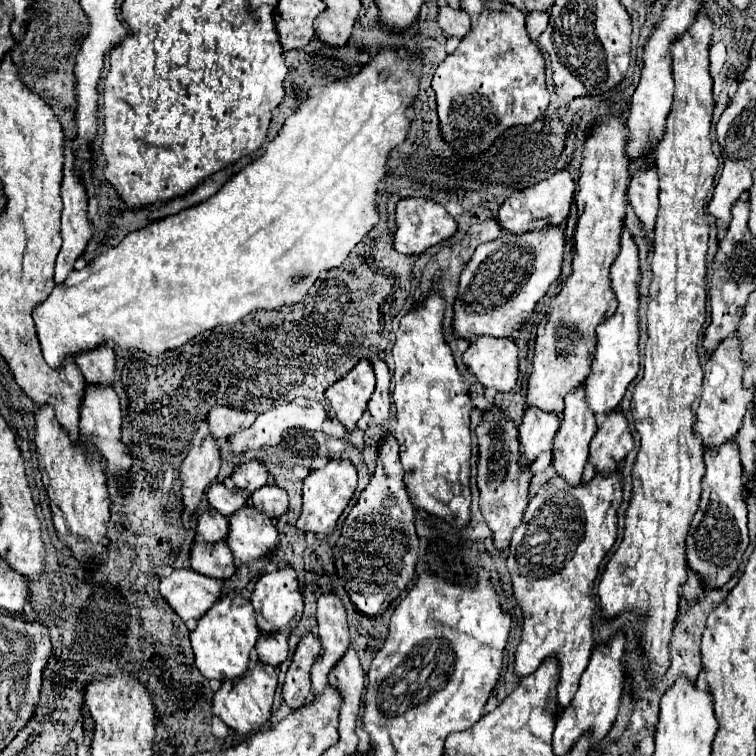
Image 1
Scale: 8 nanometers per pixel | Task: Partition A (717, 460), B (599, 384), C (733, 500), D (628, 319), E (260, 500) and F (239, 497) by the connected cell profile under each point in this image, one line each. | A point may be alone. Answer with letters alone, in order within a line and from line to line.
A C
B D
E
F

